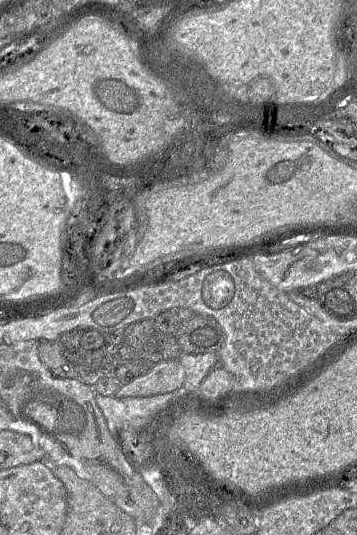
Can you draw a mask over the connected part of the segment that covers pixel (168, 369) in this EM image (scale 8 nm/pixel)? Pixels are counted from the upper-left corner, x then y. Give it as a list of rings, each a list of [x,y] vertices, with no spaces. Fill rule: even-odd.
[[[164,359],[148,372],[124,383],[114,394],[116,398],[149,397],[183,389],[185,371],[178,359]]]

